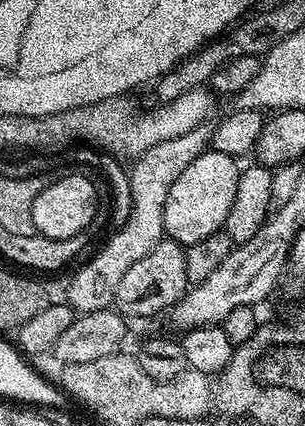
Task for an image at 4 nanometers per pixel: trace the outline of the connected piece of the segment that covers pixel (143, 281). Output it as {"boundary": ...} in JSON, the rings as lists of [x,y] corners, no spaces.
{"boundary":[[[164,237],[148,254],[143,254],[137,264],[133,264],[121,276],[113,295],[114,309],[128,319],[151,318],[162,310],[170,311],[175,303],[187,293],[189,283],[185,276],[184,247],[172,238]]]}

